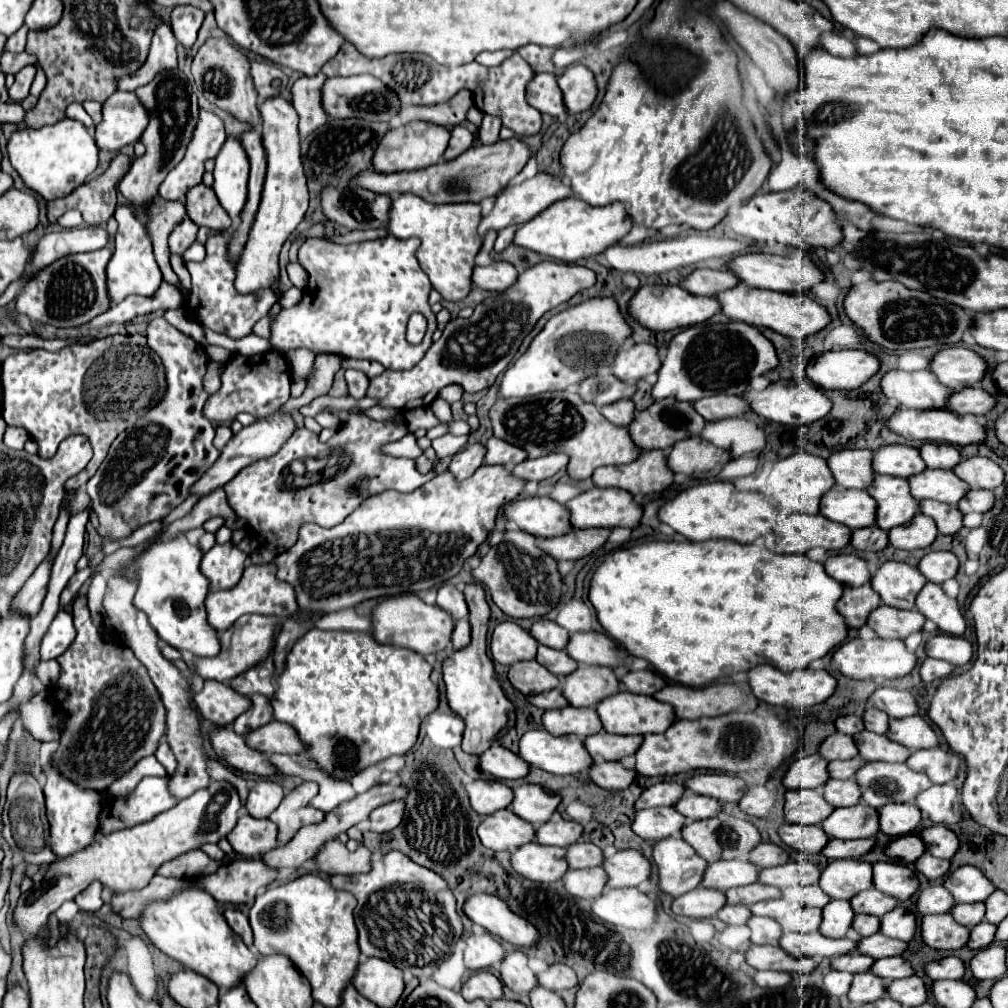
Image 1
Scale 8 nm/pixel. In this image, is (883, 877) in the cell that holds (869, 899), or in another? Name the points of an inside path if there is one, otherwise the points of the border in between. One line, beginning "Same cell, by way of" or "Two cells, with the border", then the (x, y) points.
Two cells, with the border (873, 887), (879, 890), (879, 892), (887, 894), (887, 896), (892, 896), (893, 898), (896, 898), (899, 904)

